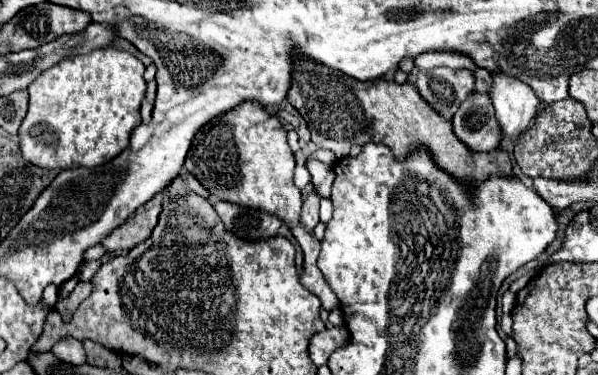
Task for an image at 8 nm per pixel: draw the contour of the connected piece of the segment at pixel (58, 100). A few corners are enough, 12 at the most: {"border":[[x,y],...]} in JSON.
{"border":[[97,49],[29,85],[23,159],[97,167],[141,123],[145,65]]}

